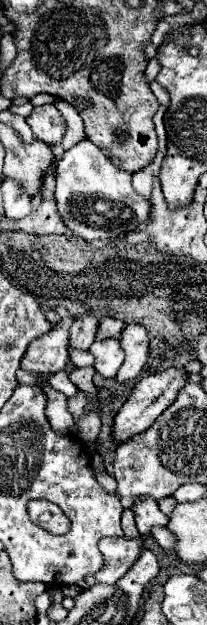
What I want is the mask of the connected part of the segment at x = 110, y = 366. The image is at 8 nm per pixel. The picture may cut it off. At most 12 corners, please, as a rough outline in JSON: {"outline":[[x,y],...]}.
{"outline":[[116,338],[96,340],[90,352],[96,370],[114,378],[124,362],[124,350]]}

